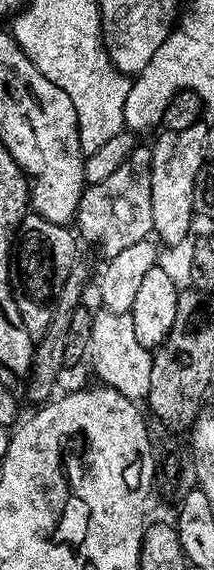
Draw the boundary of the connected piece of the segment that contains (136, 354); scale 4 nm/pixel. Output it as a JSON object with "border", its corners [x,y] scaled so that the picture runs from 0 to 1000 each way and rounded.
{"border":[[[453,542],[435,549],[416,619],[472,672],[570,688],[617,704],[687,700],[715,653],[715,619],[654,604],[626,588],[626,561],[607,547]]]}

